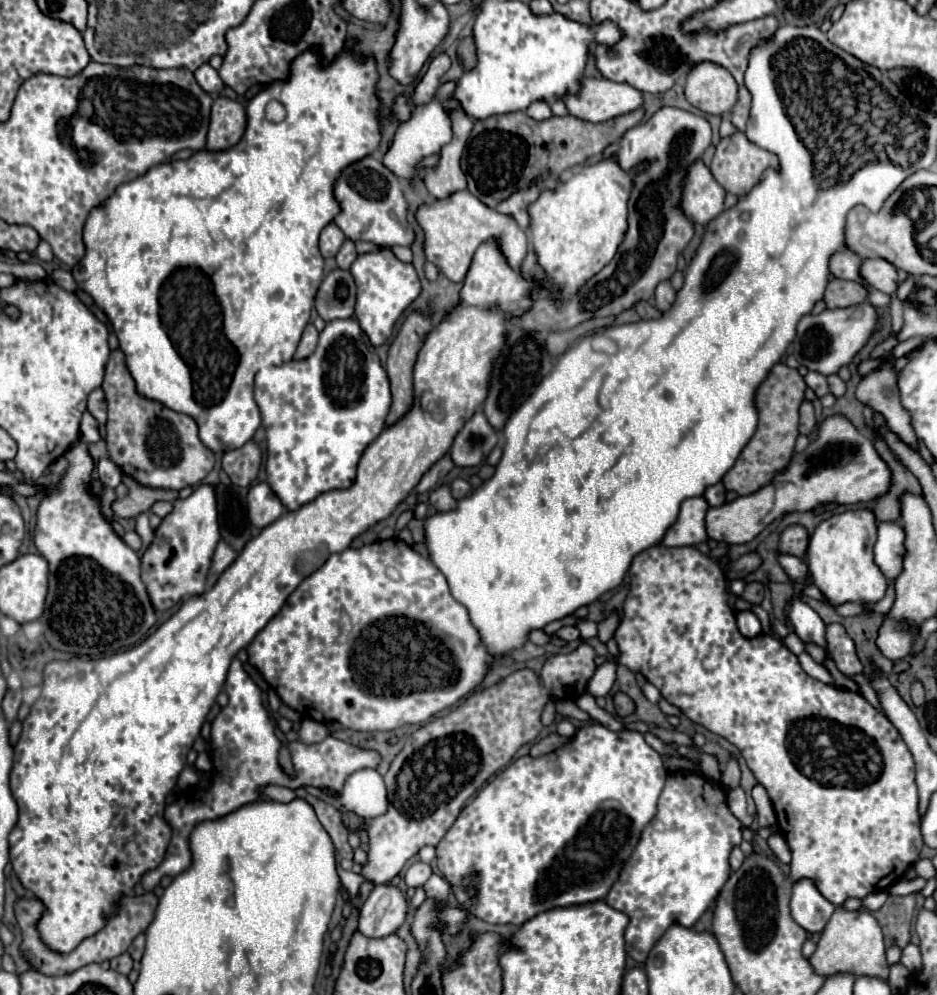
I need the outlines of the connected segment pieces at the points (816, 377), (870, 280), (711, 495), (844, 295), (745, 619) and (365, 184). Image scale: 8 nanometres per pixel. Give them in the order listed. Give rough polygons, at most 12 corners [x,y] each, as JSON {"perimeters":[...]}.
{"perimeters":[[[819,372],[805,376],[807,386],[817,398],[829,392],[827,378]],[[883,258],[863,260],[861,276],[889,296],[897,268]],[[713,484],[703,492],[709,506],[725,502],[723,484]],[[831,278],[825,304],[849,308],[865,302],[861,284]],[[753,612],[737,614],[737,628],[745,638],[761,634],[759,618]],[[367,156],[335,186],[349,240],[411,246],[397,176]]]}

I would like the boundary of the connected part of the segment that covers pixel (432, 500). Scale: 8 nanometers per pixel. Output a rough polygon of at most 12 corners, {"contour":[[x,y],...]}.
{"contour":[[449,484],[429,494],[437,512],[455,510],[457,500]]}

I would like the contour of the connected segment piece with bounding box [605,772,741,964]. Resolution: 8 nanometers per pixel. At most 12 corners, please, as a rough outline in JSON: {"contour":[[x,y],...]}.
{"contour":[[671,774],[605,902],[643,964],[729,878],[725,792]]}

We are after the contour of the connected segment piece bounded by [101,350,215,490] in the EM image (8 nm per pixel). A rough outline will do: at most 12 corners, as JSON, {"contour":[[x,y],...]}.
{"contour":[[121,350],[101,388],[109,458],[149,488],[197,486],[195,420],[139,396]]}

